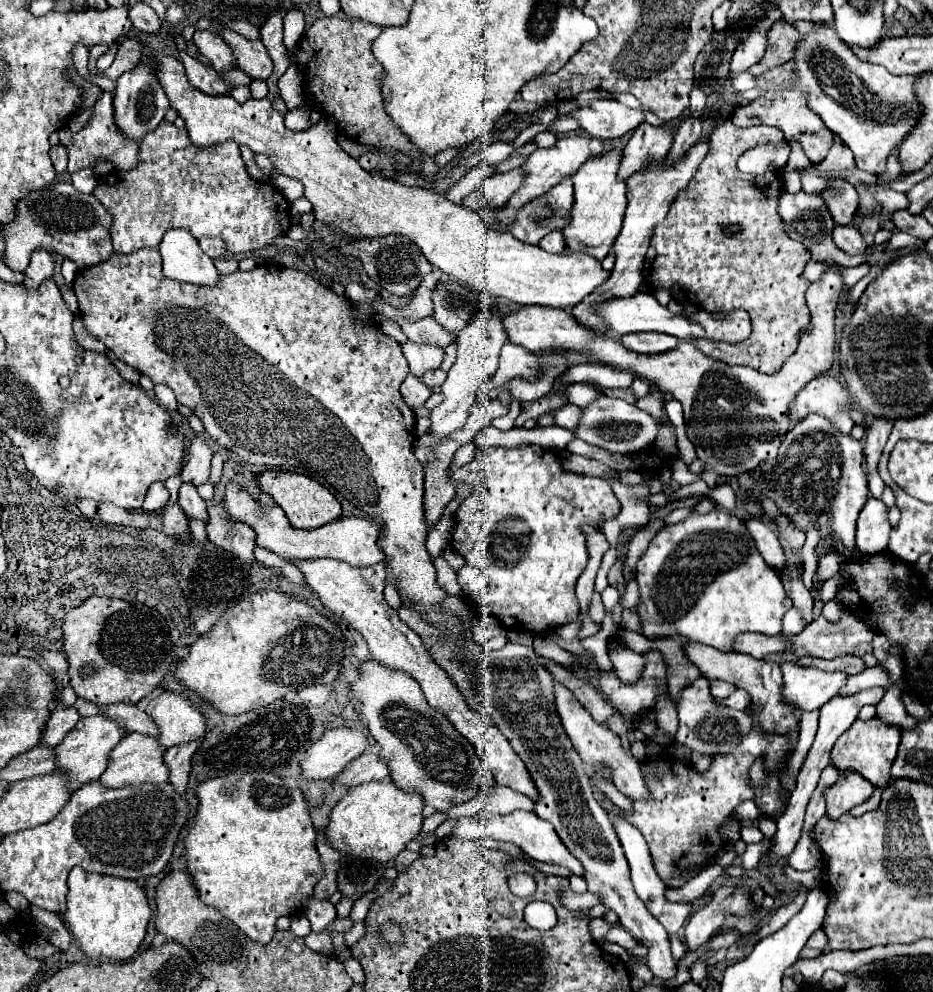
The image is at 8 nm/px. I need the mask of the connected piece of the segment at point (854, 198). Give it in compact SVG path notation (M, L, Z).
M826 176L826 180L828 186L820 192L820 196L824 196L824 204L828 206L828 212L832 212L836 224L840 226L852 224L860 208L856 188L840 176Z

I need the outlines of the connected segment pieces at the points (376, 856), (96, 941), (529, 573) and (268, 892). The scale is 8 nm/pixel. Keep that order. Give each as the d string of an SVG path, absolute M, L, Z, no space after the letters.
M390 780L368 782L350 788L330 812L330 820L324 830L326 842L342 856L348 854L360 860L376 860L380 864L386 864L420 834L424 818L422 808L424 800L420 798L420 794L404 794L402 790L392 786Z
M74 866L68 876L66 902L64 924L88 960L100 960L104 956L114 962L124 962L138 952L146 936L150 906L144 890L134 880L90 874Z
M520 446L520 448L478 448L472 462L460 466L460 468L452 468L452 480L454 484L466 484L472 488L472 492L460 500L460 506L456 510L456 524L454 524L454 532L452 532L452 548L464 556L466 566L460 568L456 572L458 576L458 584L464 592L464 596L468 600L474 600L478 604L484 604L490 608L490 612L500 620L502 626L506 628L514 628L514 630L522 630L522 632L538 632L542 634L546 628L560 628L564 624L570 624L578 618L580 608L578 608L578 598L574 594L574 586L578 576L584 572L586 562L588 562L588 550L586 550L586 536L580 532L580 524L590 522L590 524L600 524L608 518L614 518L620 512L620 502L616 500L610 484L604 478L592 478L592 476L584 476L584 474L574 474L574 472L566 472L560 466L558 454L548 454L546 450L538 448L538 446Z
M244 772L212 778L196 788L196 796L196 816L184 838L184 868L192 878L198 898L238 924L238 928L254 942L268 944L276 932L276 920L300 910L302 898L312 894L314 884L324 874L314 846L316 832L308 814L308 804L304 796L298 796L298 788L286 788L282 778L268 772Z

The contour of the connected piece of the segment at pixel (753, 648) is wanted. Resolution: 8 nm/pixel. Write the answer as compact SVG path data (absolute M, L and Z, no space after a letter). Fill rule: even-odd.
M738 634L736 642L732 644L734 652L742 652L754 658L764 658L770 652L784 652L790 650L784 636L764 636L764 634Z

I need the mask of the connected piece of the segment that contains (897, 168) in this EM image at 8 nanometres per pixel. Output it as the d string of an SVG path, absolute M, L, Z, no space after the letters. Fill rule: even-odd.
M898 152L892 154L892 158L888 158L888 164L886 164L886 172L880 176L882 180L892 180L892 178L898 178L902 176L902 166L898 162Z

